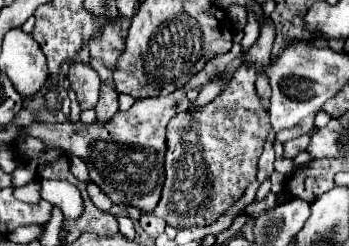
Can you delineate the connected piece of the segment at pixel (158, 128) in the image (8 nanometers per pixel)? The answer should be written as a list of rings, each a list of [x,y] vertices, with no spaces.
[[[235,44],[229,54],[215,56],[191,82],[187,82],[185,88],[171,92],[169,96],[159,98],[145,98],[135,100],[135,104],[127,112],[117,112],[109,122],[93,122],[83,124],[79,122],[65,122],[65,124],[41,124],[33,122],[29,128],[23,130],[23,134],[31,134],[39,138],[47,148],[59,148],[67,154],[79,156],[87,168],[91,180],[115,202],[115,204],[131,204],[139,210],[153,210],[161,198],[161,188],[165,180],[165,126],[167,122],[179,114],[185,112],[189,106],[187,90],[203,84],[209,80],[213,72],[223,72],[225,66],[237,58],[241,46]]]

